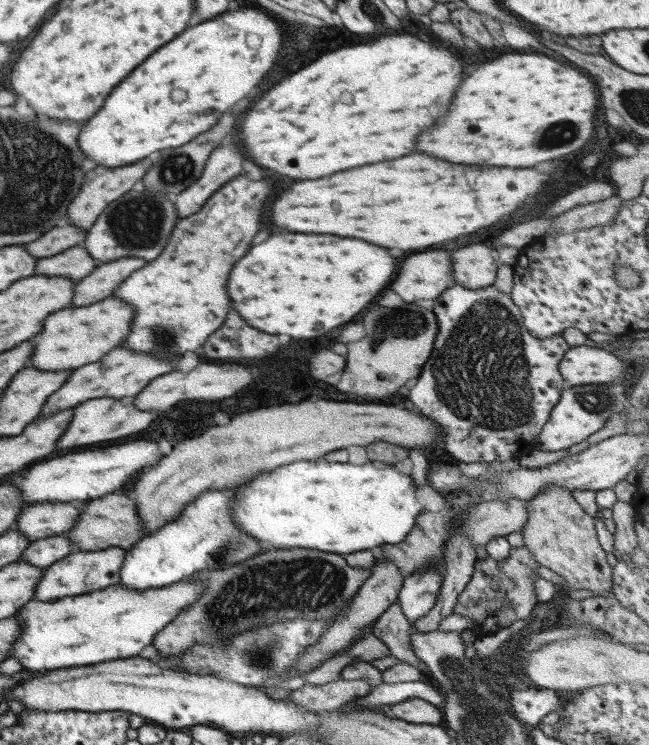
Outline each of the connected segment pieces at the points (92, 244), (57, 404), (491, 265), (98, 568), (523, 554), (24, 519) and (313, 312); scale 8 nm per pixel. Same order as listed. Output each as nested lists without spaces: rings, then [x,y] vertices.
[[[145,189],[138,192],[129,191],[113,200],[98,215],[96,222],[87,230],[82,246],[99,264],[126,257],[154,260],[166,246],[178,220],[172,197],[153,194]]]
[[[114,348],[100,362],[92,362],[88,366],[80,366],[80,368],[72,370],[70,380],[66,378],[64,386],[58,388],[48,398],[48,402],[42,405],[42,412],[39,416],[50,416],[50,414],[56,414],[58,410],[78,406],[78,404],[68,404],[68,402],[84,402],[90,398],[104,398],[104,396],[116,398],[116,400],[124,398],[124,396],[134,396],[134,394],[142,392],[150,380],[153,381],[156,376],[172,372],[172,370],[174,370],[174,362],[158,360],[148,354],[132,354],[130,350],[124,350],[124,348]]]
[[[470,244],[454,250],[452,252],[453,285],[460,284],[468,290],[492,285],[498,270],[497,259],[496,251],[484,244]]]
[[[117,547],[104,551],[76,551],[54,562],[43,570],[43,576],[35,587],[35,598],[38,598],[38,601],[48,602],[56,598],[73,597],[119,585],[119,571],[126,552]]]
[[[524,546],[512,548],[510,557],[504,562],[495,562],[489,557],[485,560],[476,560],[474,575],[459,594],[454,614],[474,619],[471,630],[478,636],[488,632],[495,633],[516,620],[531,618],[532,610],[538,603],[533,585],[533,581],[540,578],[535,573],[536,567],[540,566]]]
[[[86,501],[72,502],[40,502],[40,504],[32,504],[24,507],[14,523],[13,529],[18,530],[28,541],[36,541],[48,537],[64,535],[76,521],[78,515],[82,511],[82,507],[86,505]]]
[[[282,232],[266,242],[252,246],[244,258],[236,262],[228,276],[228,296],[232,308],[248,322],[248,326],[266,334],[288,334],[296,340],[308,340],[326,334],[328,330],[342,326],[360,314],[368,302],[372,302],[386,282],[392,280],[396,270],[394,258],[378,246],[360,242],[356,238],[340,238],[328,234],[290,234]]]

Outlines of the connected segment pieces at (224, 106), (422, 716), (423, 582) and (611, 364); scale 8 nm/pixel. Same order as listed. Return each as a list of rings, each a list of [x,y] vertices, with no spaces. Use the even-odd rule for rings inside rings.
[[[240,8],[234,14],[222,14],[216,20],[198,24],[184,30],[172,42],[164,44],[152,56],[148,56],[128,78],[124,78],[104,100],[104,106],[94,114],[90,122],[78,134],[78,146],[88,160],[94,160],[104,168],[118,168],[134,164],[152,152],[164,148],[176,148],[216,124],[222,112],[230,110],[242,100],[274,66],[280,48],[284,44],[282,26],[260,8]]]
[[[410,698],[410,700],[404,700],[404,702],[392,704],[388,714],[410,723],[441,725],[443,720],[441,709],[431,702],[422,700],[422,698]]]
[[[438,568],[404,578],[397,604],[411,623],[429,614],[440,593],[443,576],[444,569]]]
[[[581,345],[570,347],[560,360],[560,373],[572,386],[608,385],[624,377],[622,361],[610,351]]]

